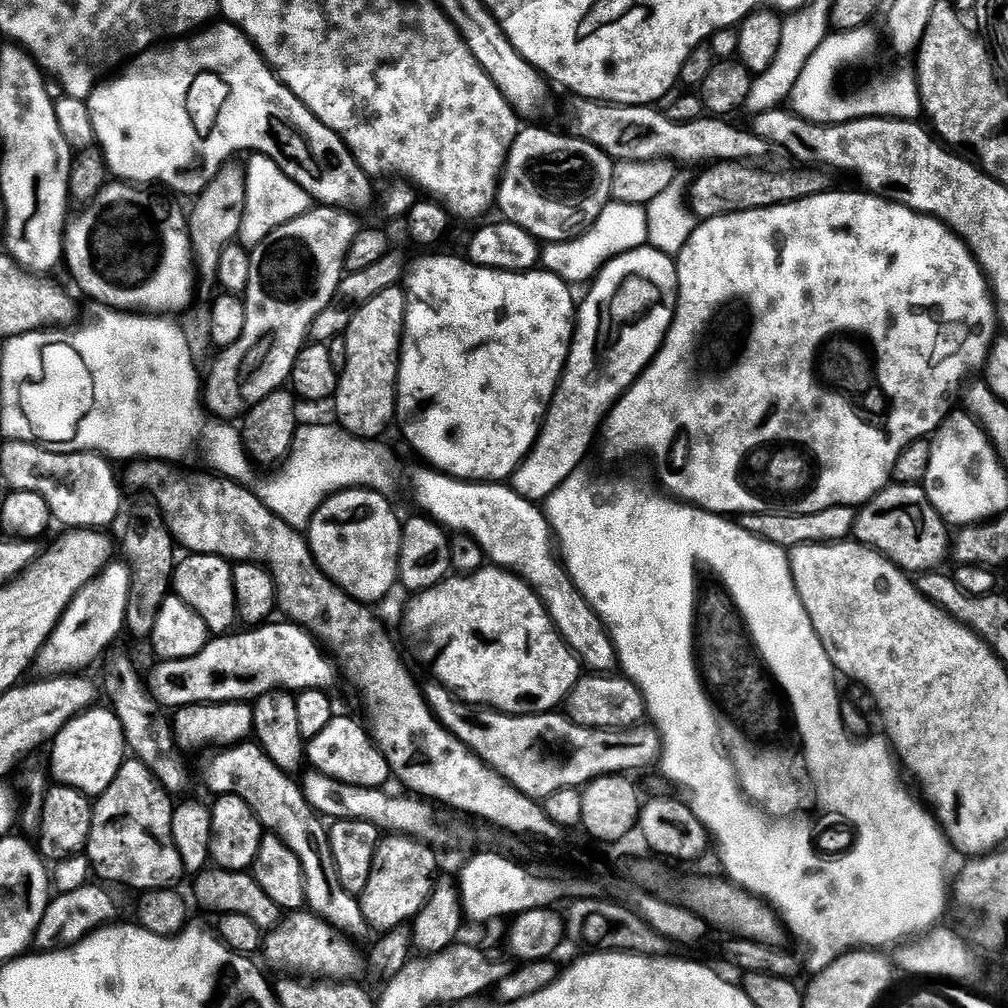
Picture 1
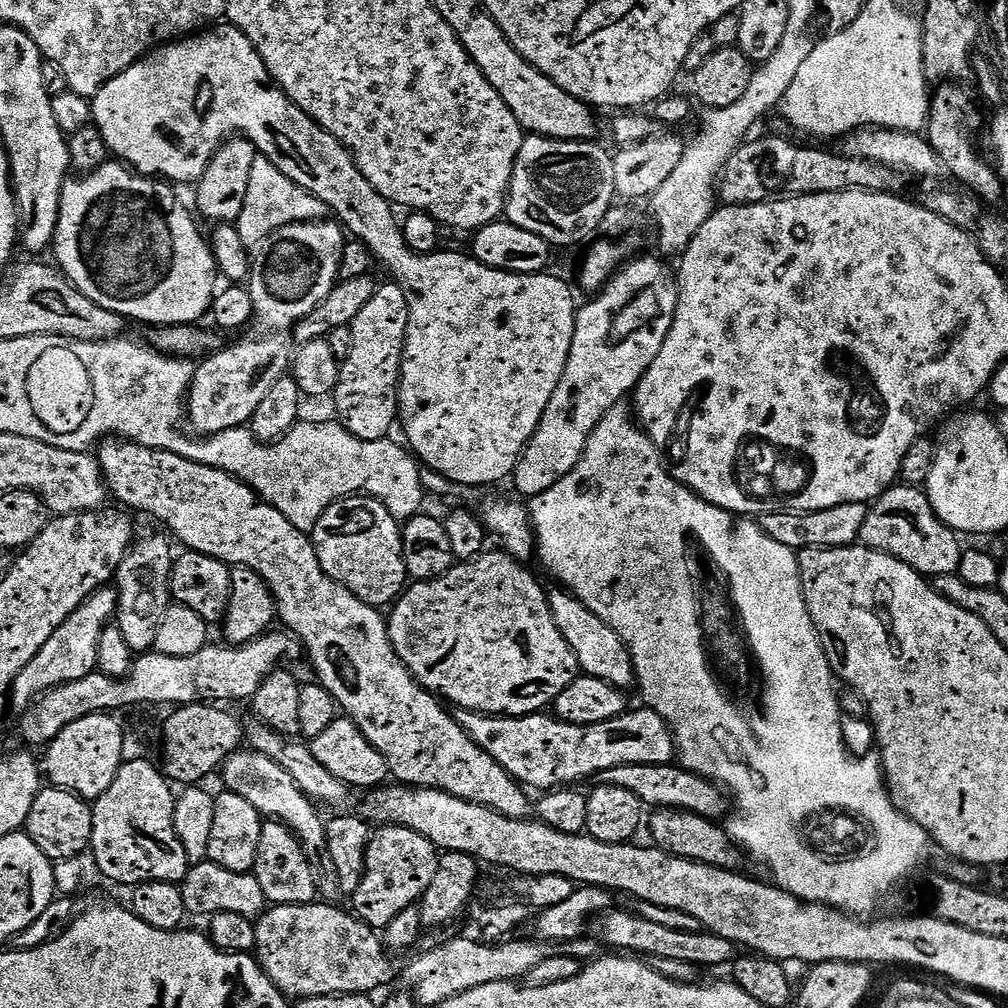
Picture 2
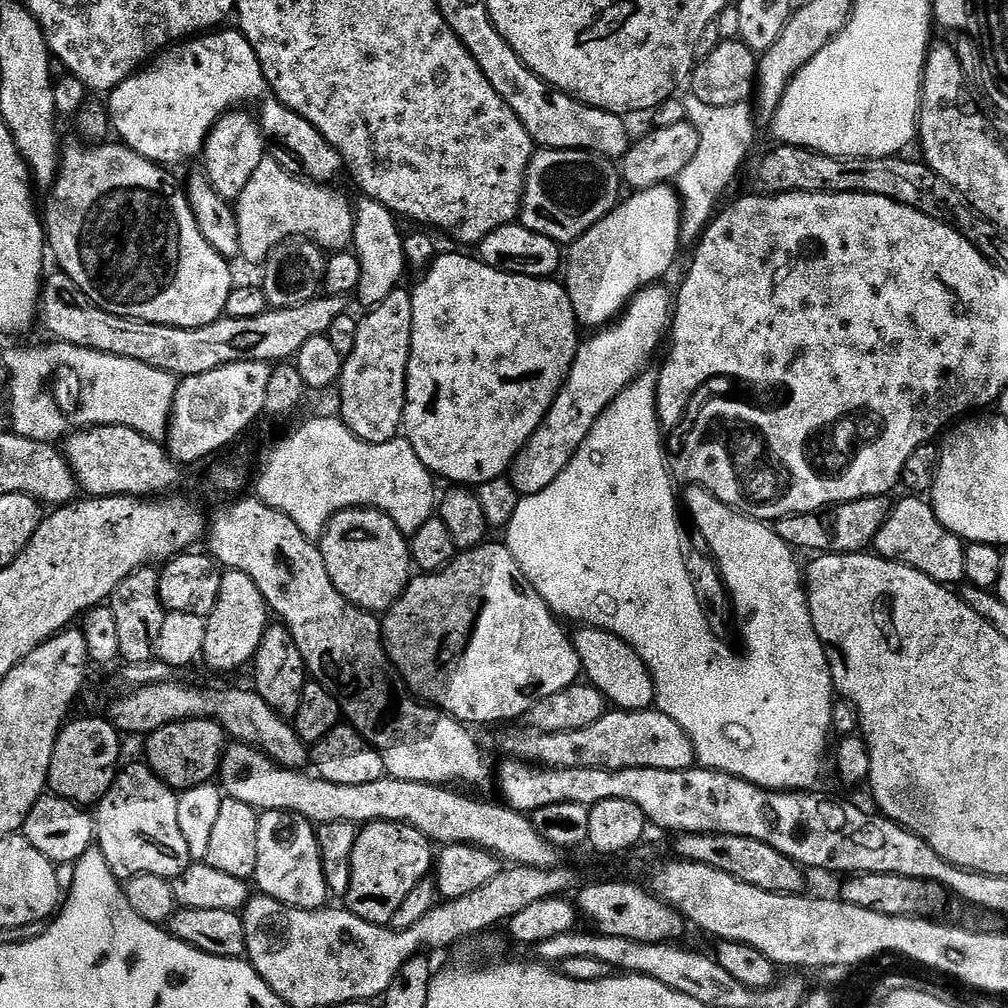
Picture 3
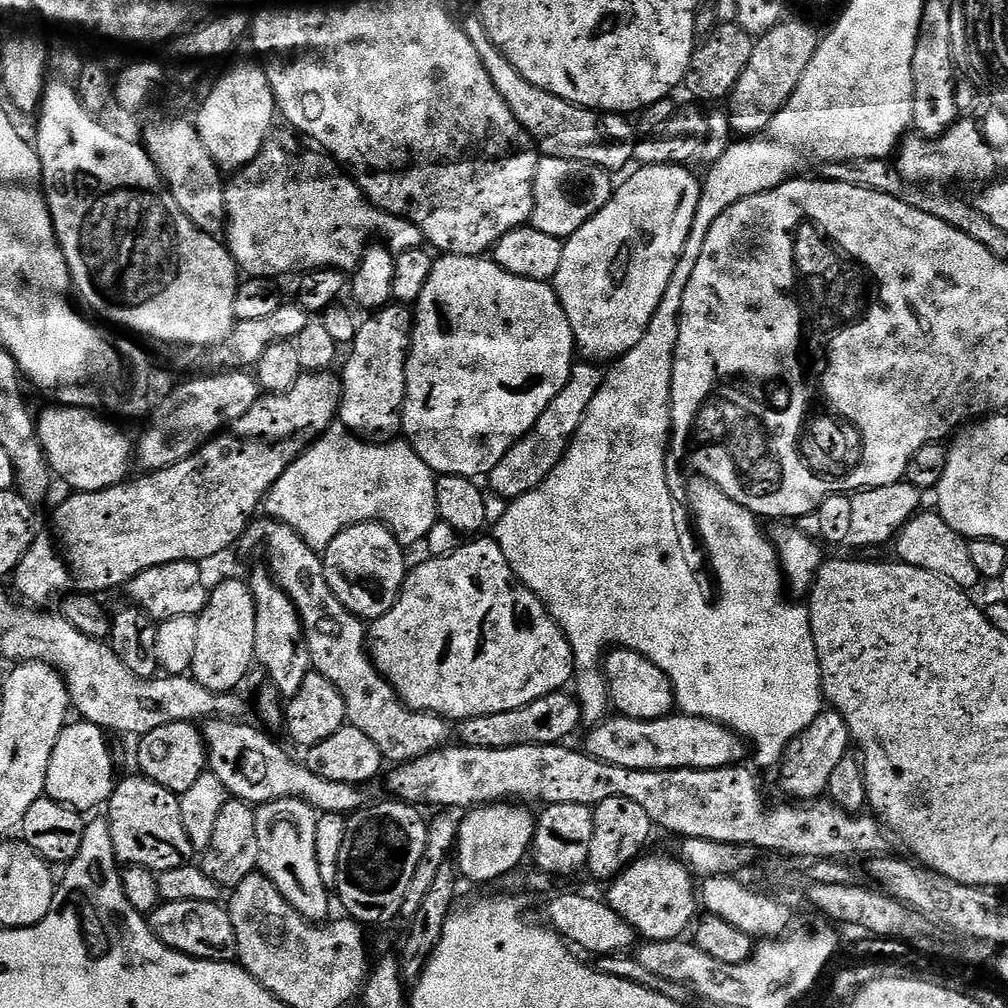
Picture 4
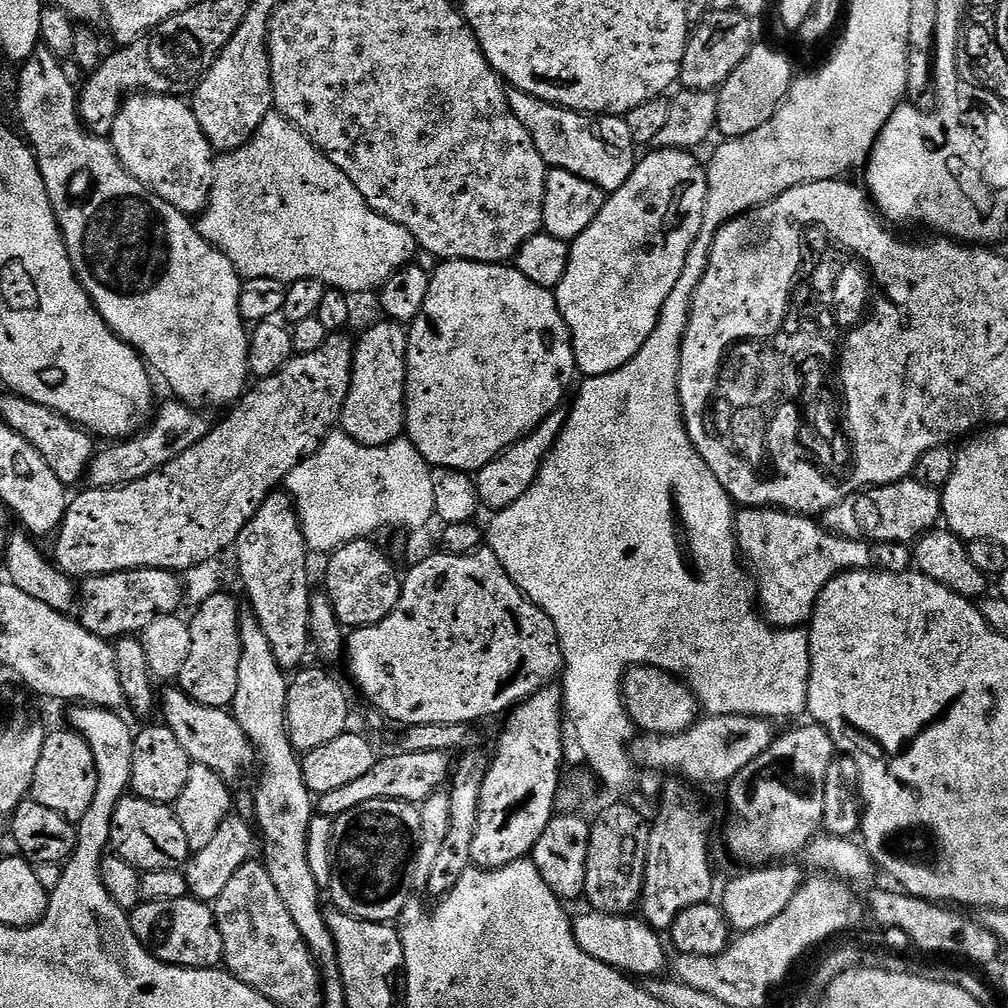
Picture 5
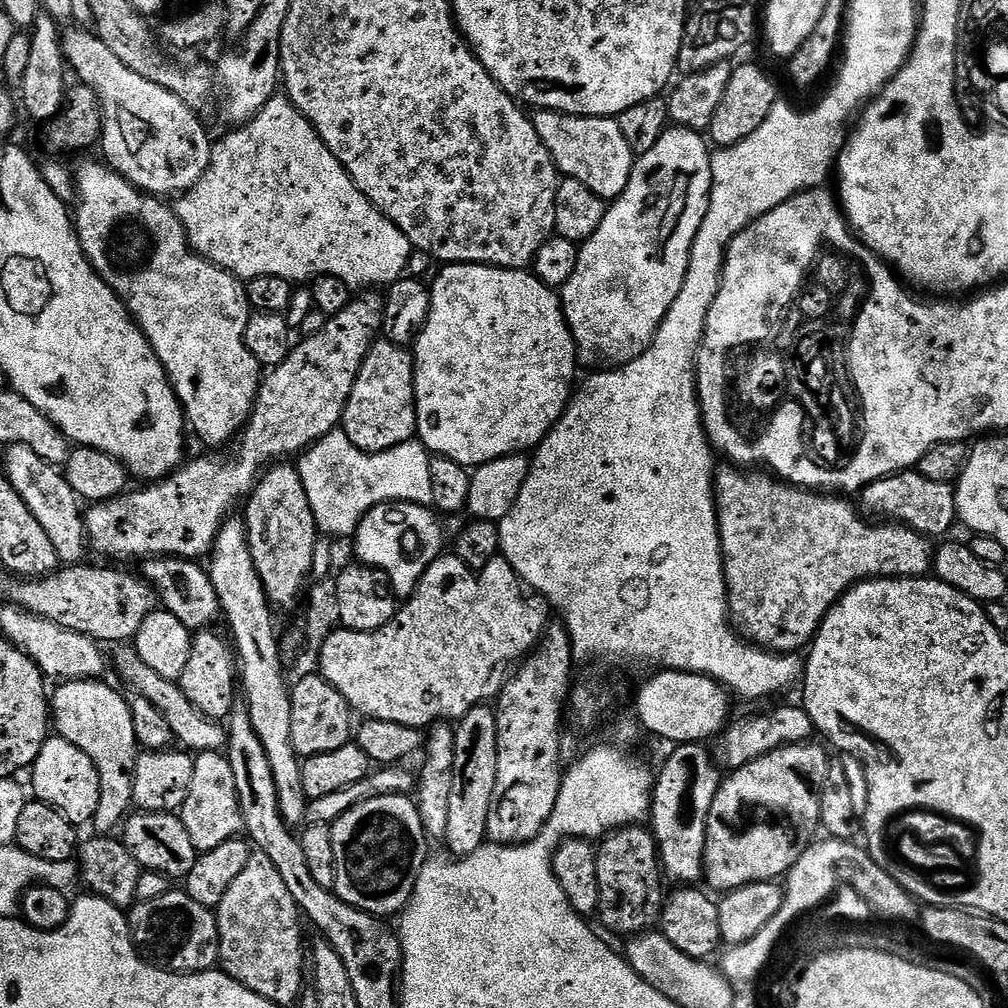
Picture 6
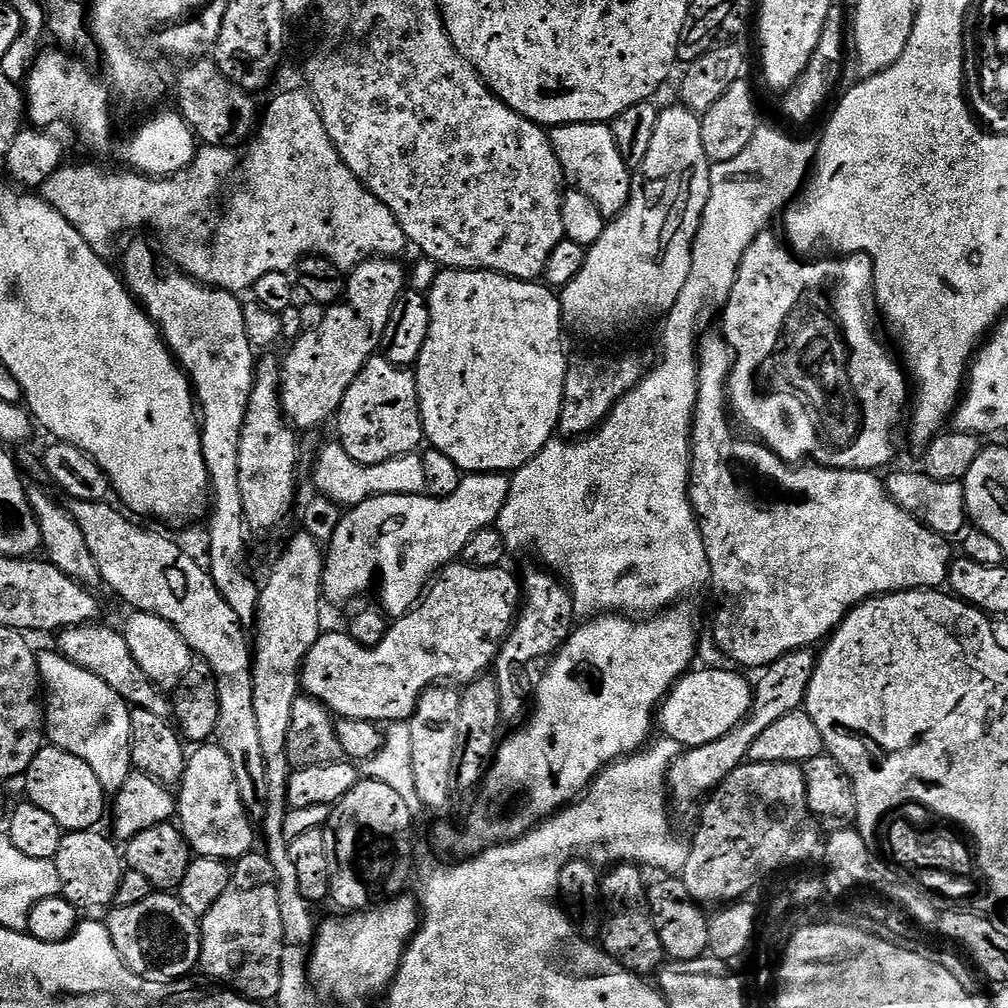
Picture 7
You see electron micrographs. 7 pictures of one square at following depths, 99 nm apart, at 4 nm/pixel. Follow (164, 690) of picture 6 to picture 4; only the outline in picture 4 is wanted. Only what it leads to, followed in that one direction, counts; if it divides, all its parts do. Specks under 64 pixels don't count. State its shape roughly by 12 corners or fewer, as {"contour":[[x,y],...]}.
{"contour":[[240,720],[202,728],[207,767],[229,797],[292,796],[317,813],[365,807],[357,785],[318,778],[267,731]]}

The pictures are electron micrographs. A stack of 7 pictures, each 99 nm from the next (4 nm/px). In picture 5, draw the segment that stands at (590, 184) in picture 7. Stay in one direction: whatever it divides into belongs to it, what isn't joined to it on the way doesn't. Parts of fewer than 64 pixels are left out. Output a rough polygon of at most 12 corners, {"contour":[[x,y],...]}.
{"contour":[[508,92],[549,169],[605,194],[626,186],[638,146],[623,118]]}

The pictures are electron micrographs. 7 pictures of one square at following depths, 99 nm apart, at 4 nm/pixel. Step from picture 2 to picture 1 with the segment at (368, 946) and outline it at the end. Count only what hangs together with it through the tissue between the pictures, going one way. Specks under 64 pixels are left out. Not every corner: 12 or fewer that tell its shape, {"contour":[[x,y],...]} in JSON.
{"contour":[[311,910],[264,937],[280,968],[348,982],[362,972],[357,945]]}

